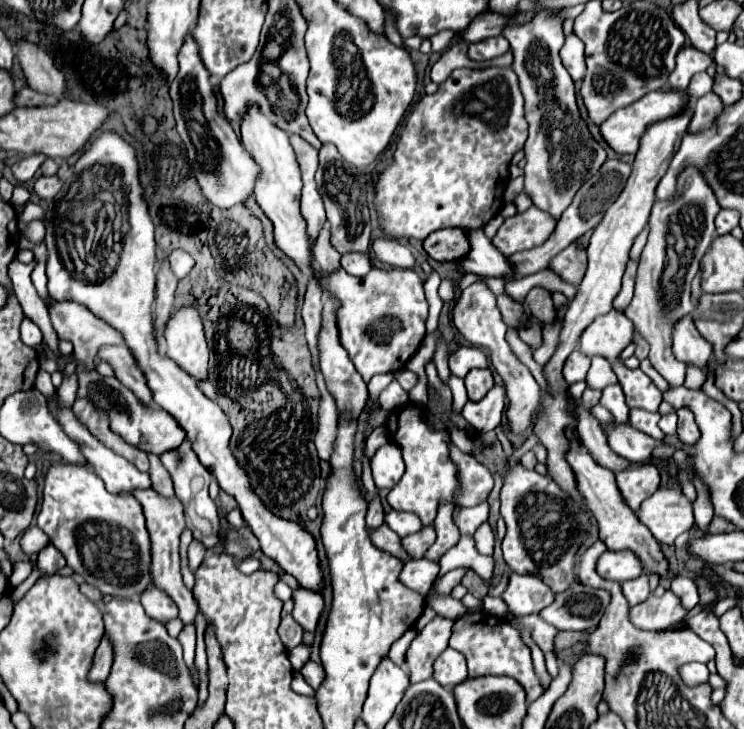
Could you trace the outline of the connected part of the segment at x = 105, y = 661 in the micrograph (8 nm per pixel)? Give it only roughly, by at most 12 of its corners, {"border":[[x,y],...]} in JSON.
{"border":[[106,638],[94,654],[90,682],[106,682],[112,666],[112,644]]}

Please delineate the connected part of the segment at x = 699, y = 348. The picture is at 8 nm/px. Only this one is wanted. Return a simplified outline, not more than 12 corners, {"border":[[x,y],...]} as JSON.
{"border":[[692,316],[672,330],[672,354],[702,368],[712,344],[696,332]]}

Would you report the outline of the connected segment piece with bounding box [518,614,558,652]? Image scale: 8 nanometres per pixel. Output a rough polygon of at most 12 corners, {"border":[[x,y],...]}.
{"border":[[538,614],[524,616],[518,624],[532,628],[532,638],[542,652],[552,650],[558,632]]}

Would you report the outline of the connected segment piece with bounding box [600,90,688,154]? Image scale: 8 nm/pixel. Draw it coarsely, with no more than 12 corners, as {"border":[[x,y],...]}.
{"border":[[650,92],[616,110],[600,134],[618,154],[634,154],[648,124],[678,114],[684,92]]}

